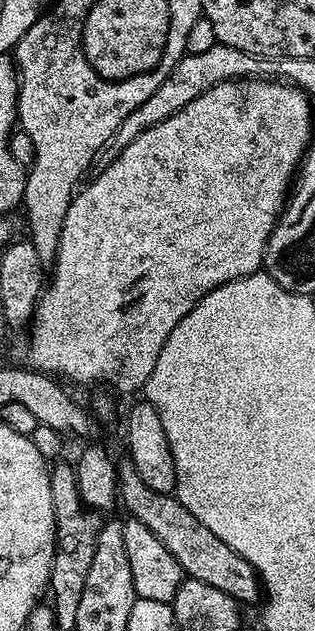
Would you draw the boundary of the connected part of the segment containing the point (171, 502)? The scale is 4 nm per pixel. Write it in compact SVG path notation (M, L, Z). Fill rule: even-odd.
M129 457L120 458L117 466L119 499L127 506L126 514L141 521L165 545L165 549L169 549L171 556L181 565L184 576L205 581L205 585L213 585L213 589L221 589L221 593L229 593L229 597L233 597L240 605L260 602L259 574L253 565L249 565L249 561L245 561L245 557L233 553L233 549L229 549L229 545L225 545L217 533L205 529L205 525L201 525L201 521L197 521L197 517L193 517L193 513L189 513L189 509L185 509L185 505L181 505L174 494L166 495L157 493L157 489L149 489L138 477Z

